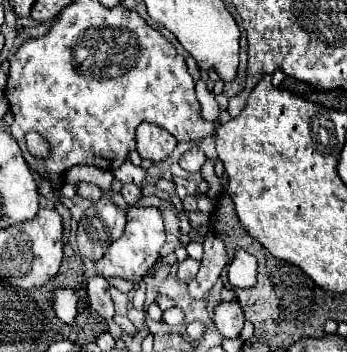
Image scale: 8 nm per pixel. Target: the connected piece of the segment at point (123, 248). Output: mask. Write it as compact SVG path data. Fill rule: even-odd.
M134 207L128 213L128 221L122 237L116 239L106 249L102 259L94 261L94 269L102 277L118 277L130 283L138 283L146 275L146 271L150 271L158 261L164 241L166 241L166 233L164 233L160 211L154 207Z

